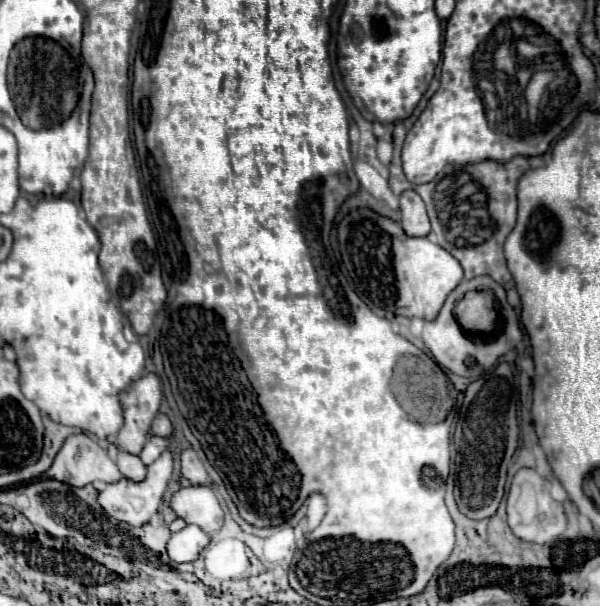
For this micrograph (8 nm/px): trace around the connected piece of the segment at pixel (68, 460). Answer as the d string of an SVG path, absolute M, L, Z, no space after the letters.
M87 434L69 436L45 474L69 486L85 486L95 480L117 482L123 478L107 450Z

